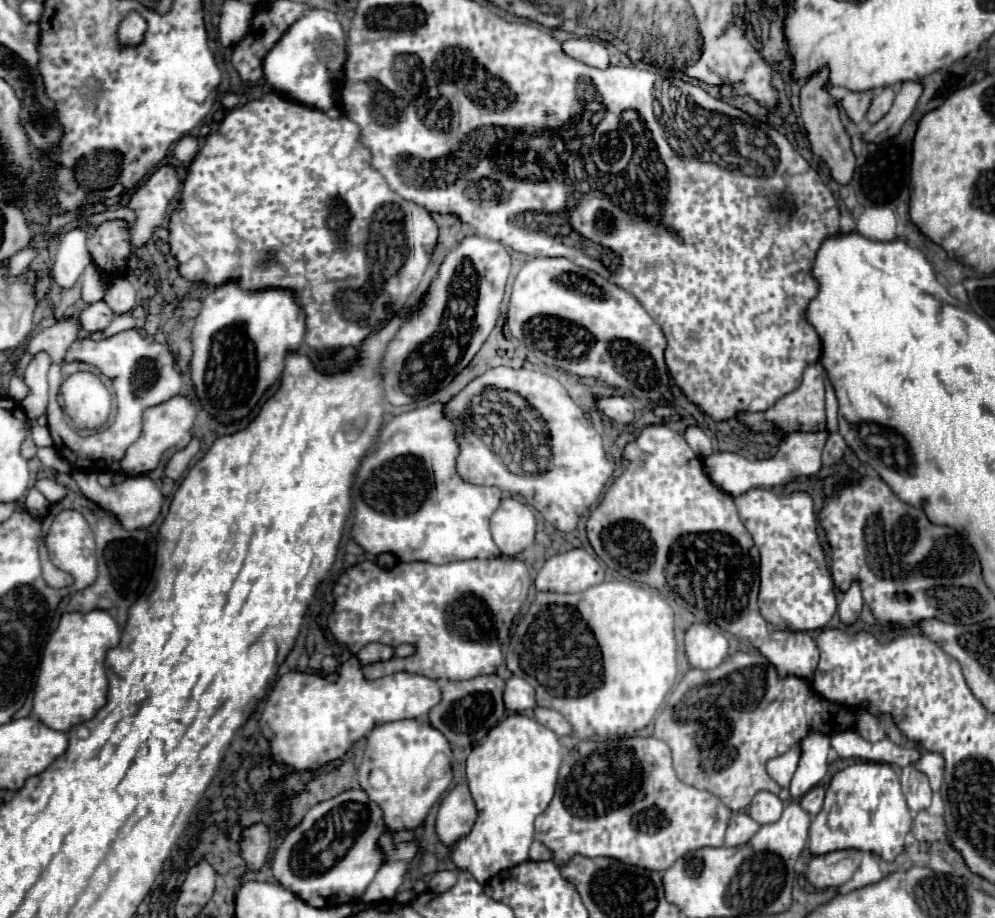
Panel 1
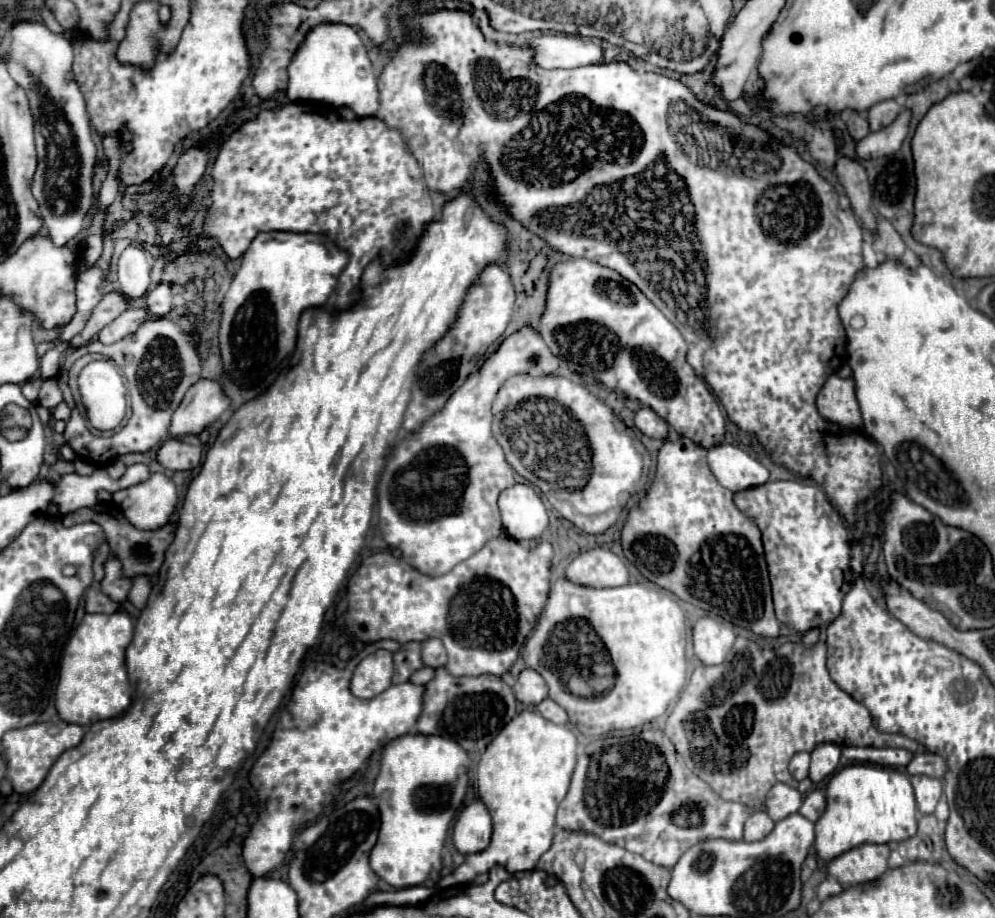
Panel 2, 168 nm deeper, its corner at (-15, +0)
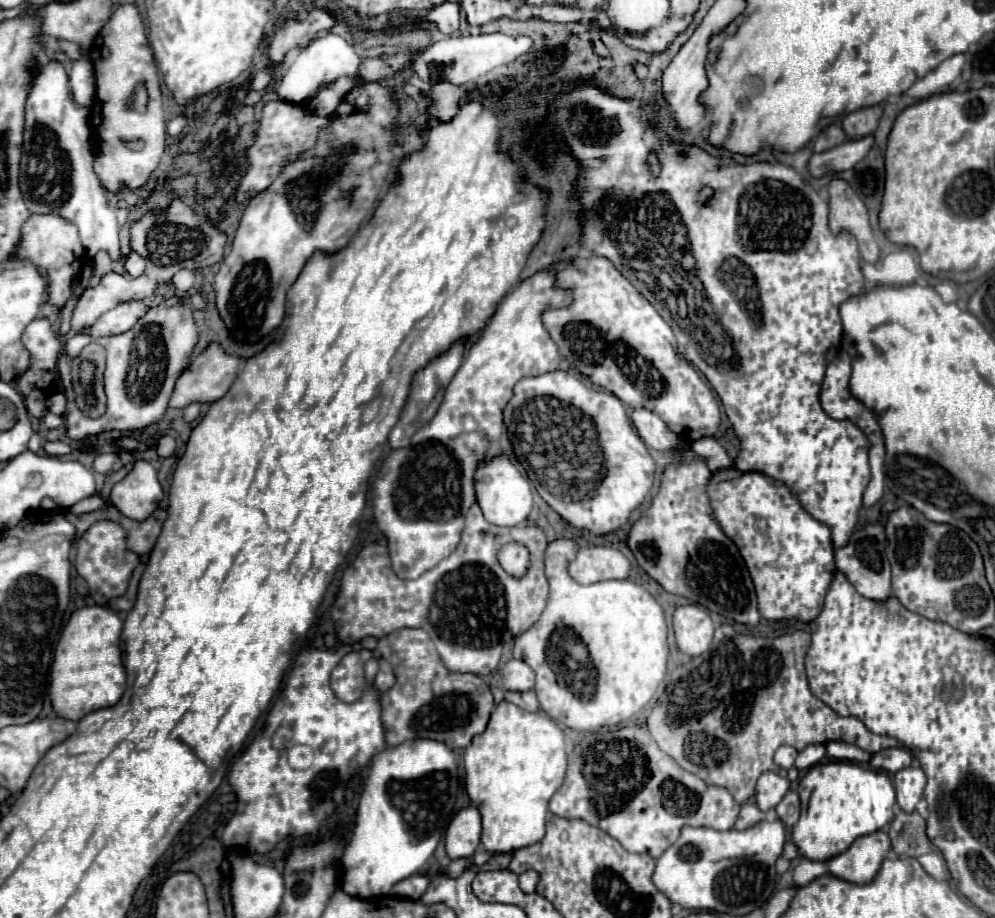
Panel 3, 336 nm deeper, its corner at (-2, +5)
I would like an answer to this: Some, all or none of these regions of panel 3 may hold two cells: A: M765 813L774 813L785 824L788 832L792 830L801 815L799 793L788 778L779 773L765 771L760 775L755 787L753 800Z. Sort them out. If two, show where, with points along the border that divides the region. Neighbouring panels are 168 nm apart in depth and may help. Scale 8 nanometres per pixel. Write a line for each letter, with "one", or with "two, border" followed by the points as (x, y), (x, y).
A: two, border (793, 788), (777, 803), (773, 811)

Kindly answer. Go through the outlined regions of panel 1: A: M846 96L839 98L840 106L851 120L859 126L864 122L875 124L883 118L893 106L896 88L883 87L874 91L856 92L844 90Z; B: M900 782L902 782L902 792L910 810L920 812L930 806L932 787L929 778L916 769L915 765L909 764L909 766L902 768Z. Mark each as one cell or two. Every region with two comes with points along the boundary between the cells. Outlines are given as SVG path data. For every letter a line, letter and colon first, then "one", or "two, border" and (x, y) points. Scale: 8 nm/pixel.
A: two, border (874, 91), (865, 112), (865, 121)
B: one

